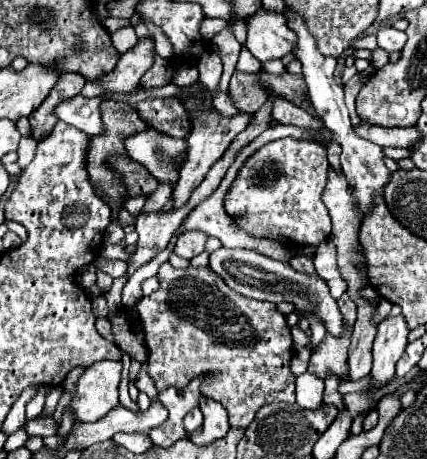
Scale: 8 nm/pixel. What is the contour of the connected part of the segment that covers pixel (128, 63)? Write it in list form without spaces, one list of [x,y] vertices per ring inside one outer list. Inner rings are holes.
[[[143,38],[129,52],[121,54],[113,72],[107,72],[93,82],[85,82],[81,94],[101,96],[105,92],[113,92],[113,94],[131,92],[139,84],[141,76],[151,68],[151,62],[153,62],[153,40]]]

